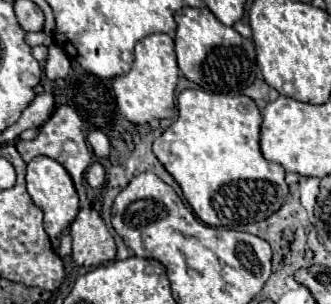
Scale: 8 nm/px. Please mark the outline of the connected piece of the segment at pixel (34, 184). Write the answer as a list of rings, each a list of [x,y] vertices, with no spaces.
[[[38,156],[28,164],[26,186],[28,186],[28,194],[30,194],[32,202],[44,212],[46,234],[50,238],[58,238],[78,214],[78,192],[72,184],[70,174],[64,170],[64,166],[60,166],[60,162],[52,160],[48,156]]]

